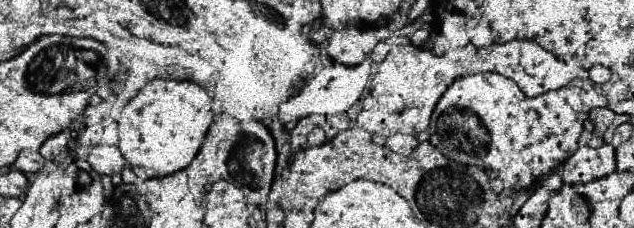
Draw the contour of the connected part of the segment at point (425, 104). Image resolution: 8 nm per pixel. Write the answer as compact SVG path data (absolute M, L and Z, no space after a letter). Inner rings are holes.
M511 40L505 44L491 42L489 46L477 48L467 44L459 50L447 50L445 54L435 54L427 46L391 46L391 54L379 64L379 72L371 80L371 92L381 108L393 110L401 116L403 132L427 130L431 112L443 92L457 78L475 72L497 72L517 82L525 96L533 98L543 90L557 90L571 82L571 72L563 60L553 56L553 52L541 48L533 40Z

